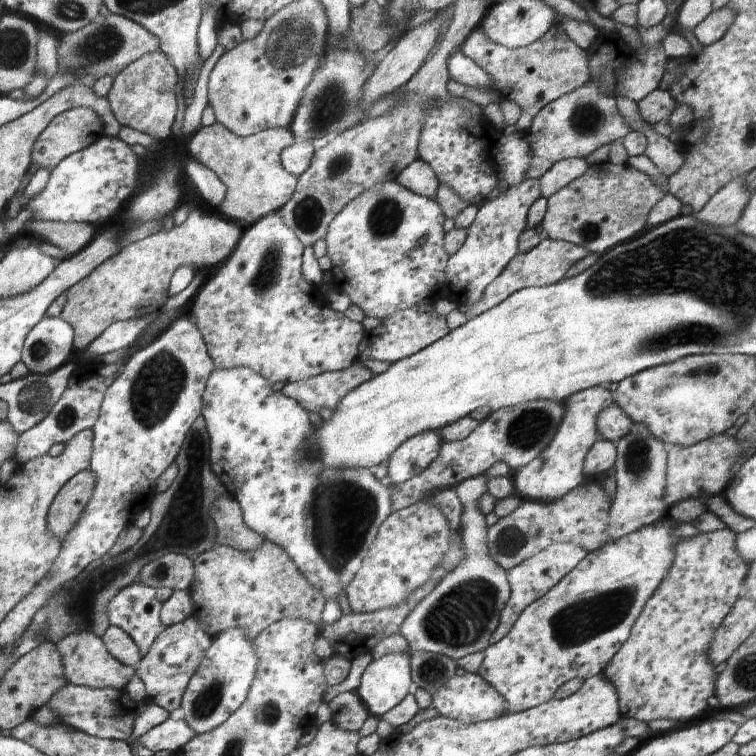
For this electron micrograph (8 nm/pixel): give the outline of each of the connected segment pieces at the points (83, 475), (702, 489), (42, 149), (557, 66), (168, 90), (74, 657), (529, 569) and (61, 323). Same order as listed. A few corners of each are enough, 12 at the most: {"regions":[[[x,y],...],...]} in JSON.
{"regions":[[[86,468],[58,492],[48,520],[62,542],[83,516],[97,480]],[[728,434],[669,445],[667,502],[721,494],[744,446]],[[84,107],[67,110],[39,138],[38,169],[106,135],[103,119]],[[556,22],[508,48],[475,29],[461,51],[520,104],[525,132],[591,80],[591,54]],[[162,52],[116,73],[107,94],[121,126],[164,140],[178,73]],[[92,630],[58,650],[68,683],[122,690],[137,674]],[[557,542],[509,569],[511,598],[496,644],[523,610],[558,585],[587,553]],[[47,316],[23,352],[30,372],[54,373],[68,362],[72,327]]]}

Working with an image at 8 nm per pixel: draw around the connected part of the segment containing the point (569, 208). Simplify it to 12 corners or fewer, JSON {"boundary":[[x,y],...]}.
{"boundary":[[628,164],[591,165],[547,198],[549,239],[601,255],[666,196]]}

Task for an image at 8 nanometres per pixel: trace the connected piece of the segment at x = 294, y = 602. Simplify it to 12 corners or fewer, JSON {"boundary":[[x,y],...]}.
{"boundary":[[216,544],[197,556],[191,615],[252,640],[316,624],[324,595],[287,551]]}

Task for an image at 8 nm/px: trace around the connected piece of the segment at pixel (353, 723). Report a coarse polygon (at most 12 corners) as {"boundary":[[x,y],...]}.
{"boundary":[[357,692],[323,703],[330,721],[359,731],[370,715]]}

